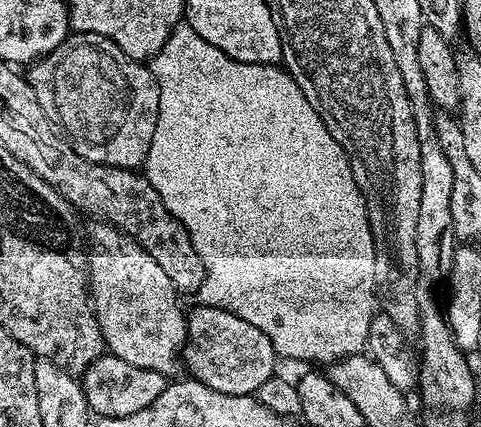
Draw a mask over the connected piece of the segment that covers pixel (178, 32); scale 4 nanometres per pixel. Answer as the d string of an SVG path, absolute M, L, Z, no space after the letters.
M180 22L171 31L165 46L161 46L159 53L151 57L149 67L159 87L159 113L157 130L153 130L153 142L149 142L145 175L153 190L161 194L165 210L181 222L201 258L203 285L199 287L198 299L214 308L227 308L237 314L237 318L245 318L245 322L253 322L253 326L257 326L257 330L273 342L276 357L308 360L311 366L330 366L346 356L360 355L367 347L370 323L381 304L379 293L375 291L375 239L347 152L337 138L329 134L317 110L309 106L309 98L301 94L301 86L297 86L287 69L279 64L250 64L229 58L217 50L217 46L205 42L205 38L201 38L201 34L197 34L197 30L190 28L186 22Z

